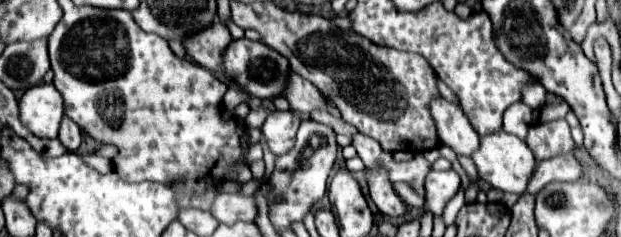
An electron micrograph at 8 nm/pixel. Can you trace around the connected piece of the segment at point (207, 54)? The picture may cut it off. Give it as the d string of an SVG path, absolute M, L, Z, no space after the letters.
M218 21L212 27L198 33L196 37L190 37L188 41L184 41L184 45L198 65L212 71L216 77L230 81L230 75L226 73L226 69L222 65L222 57L224 57L226 45L230 45L230 41L232 41L232 37L230 37L228 27L224 27Z

